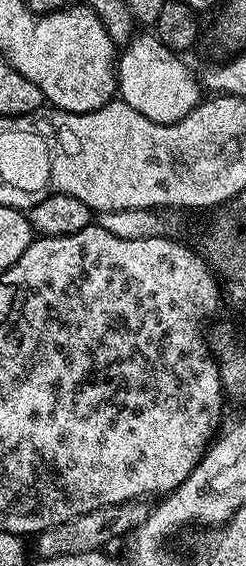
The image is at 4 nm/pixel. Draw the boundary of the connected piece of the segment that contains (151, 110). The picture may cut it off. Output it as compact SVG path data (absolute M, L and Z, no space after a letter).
M134 35L115 60L120 103L139 110L143 118L151 118L156 124L174 124L187 118L203 99L203 84L181 60L184 59L178 53L163 46L157 35Z

